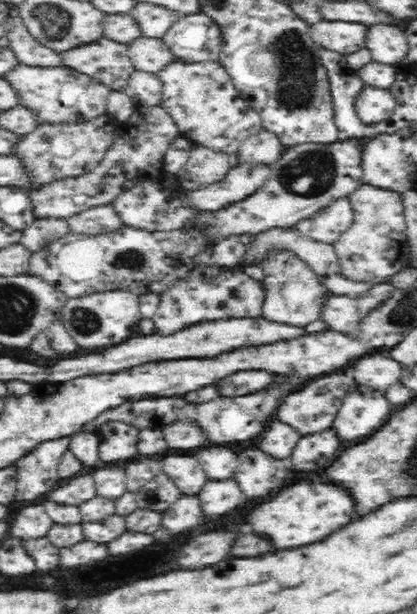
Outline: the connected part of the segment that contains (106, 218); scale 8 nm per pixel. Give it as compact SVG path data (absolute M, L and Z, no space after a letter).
M114 204L95 206L66 218L70 232L98 235L121 228L121 217Z

